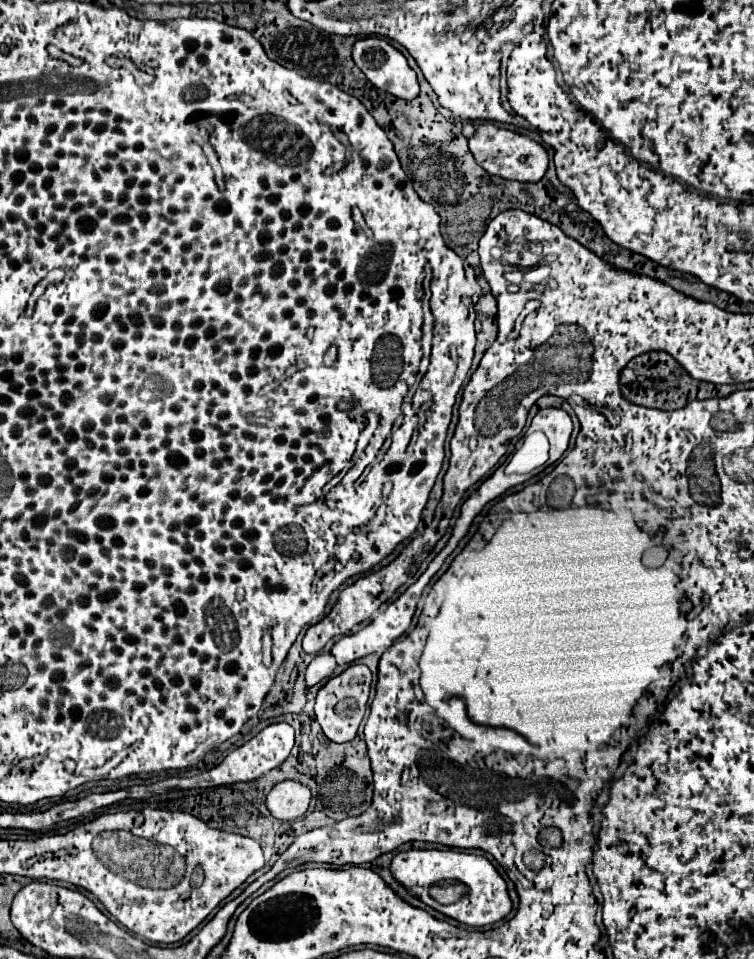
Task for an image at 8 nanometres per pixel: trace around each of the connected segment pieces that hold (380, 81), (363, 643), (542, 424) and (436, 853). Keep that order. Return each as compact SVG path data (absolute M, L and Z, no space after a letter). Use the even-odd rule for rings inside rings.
M369 36L367 38L359 38L353 44L353 48L351 48L351 56L353 56L355 66L367 76L367 80L375 88L385 90L385 92L389 92L389 94L393 94L397 98L403 98L403 100L417 98L417 94L419 94L419 82L417 82L415 72L407 64L407 58L397 48L393 48L387 40L383 40L379 36L377 36L377 40L369 40Z
M407 592L400 595L395 602L388 605L387 610L379 612L365 628L361 628L361 630L355 632L355 634L343 636L341 640L337 640L337 642L333 644L331 654L335 656L337 664L339 664L339 666L347 666L347 664L351 664L351 662L355 662L355 660L359 660L359 658L363 658L363 656L367 656L367 654L385 652L399 636L403 636L403 634L408 631L411 625L411 618L413 618L416 608L417 600L415 600L415 598L412 598Z
M563 408L539 410L529 426L529 432L535 432L535 430L545 432L545 436L551 442L551 456L549 456L547 466L557 462L563 456L563 452L569 448L569 438L573 432L571 416Z
M413 850L413 852L397 854L391 860L389 870L391 870L393 878L409 890L411 896L419 898L429 908L433 908L433 910L437 910L437 912L441 912L441 914L445 914L445 916L461 922L461 924L481 928L481 926L489 926L489 924L503 920L511 912L511 900L507 894L507 884L499 876L499 872L493 868L493 864L483 856L455 852L455 850ZM445 878L453 878L453 880L465 884L465 888L467 888L463 898L459 898L457 902L453 902L449 906L443 906L429 896L429 886L433 882L439 882Z

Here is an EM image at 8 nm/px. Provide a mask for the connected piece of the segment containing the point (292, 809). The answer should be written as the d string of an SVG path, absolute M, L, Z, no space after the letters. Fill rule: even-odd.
M285 780L273 786L265 804L271 816L275 816L277 820L295 820L307 812L309 800L311 792L307 786L293 780Z

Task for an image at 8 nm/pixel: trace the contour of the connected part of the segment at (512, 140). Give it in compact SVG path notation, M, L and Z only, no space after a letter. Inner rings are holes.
M481 124L475 128L473 136L469 138L469 148L477 160L479 166L483 166L489 174L507 178L507 180L519 180L519 182L539 182L549 166L547 150L533 142L529 136L499 128L495 124Z

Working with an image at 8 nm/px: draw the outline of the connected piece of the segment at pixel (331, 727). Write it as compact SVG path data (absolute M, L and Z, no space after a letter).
M353 664L339 676L329 678L329 682L319 690L315 700L315 718L323 728L323 734L331 742L349 742L357 736L357 728L365 716L367 698L371 688L371 672L363 664Z

